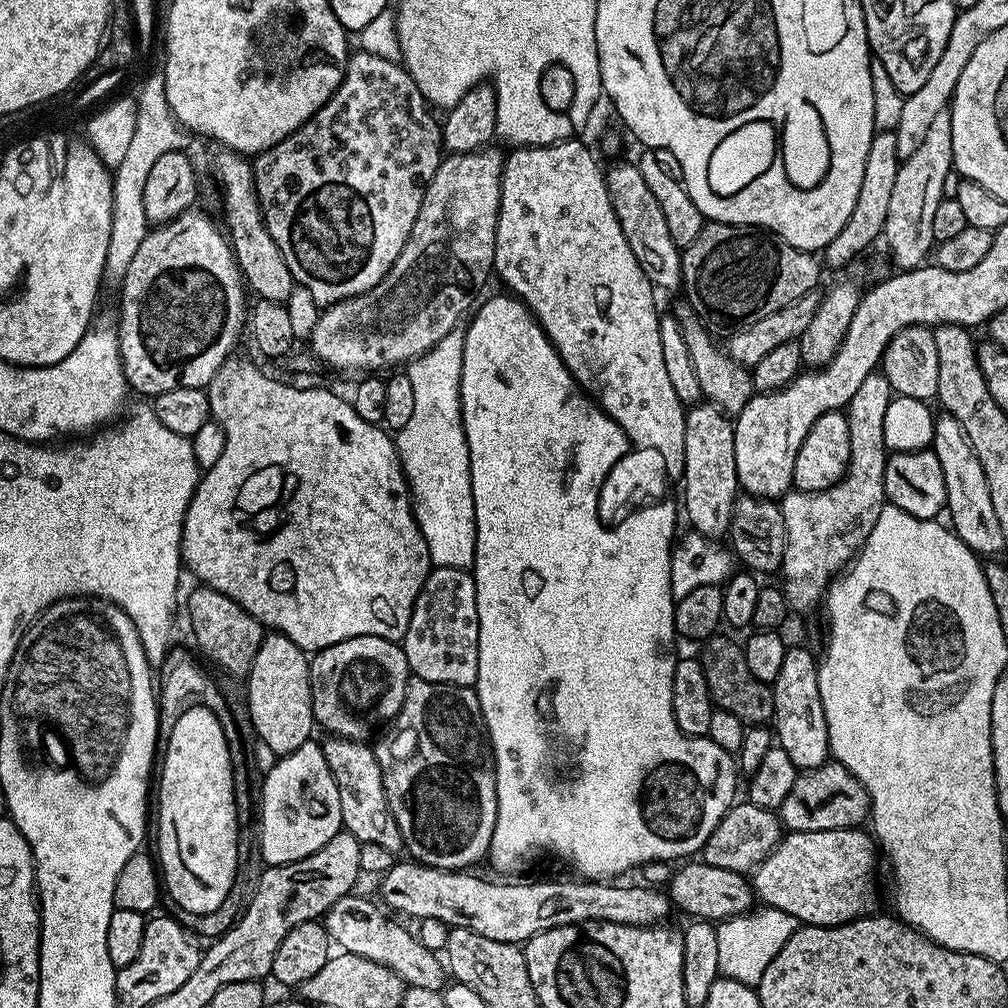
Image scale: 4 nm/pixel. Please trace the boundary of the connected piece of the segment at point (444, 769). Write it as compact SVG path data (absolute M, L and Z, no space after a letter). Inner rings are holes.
M409 679L396 719L391 721L384 734L374 744L374 751L388 805L402 834L403 851L409 852L415 863L428 864L431 868L468 870L473 867L471 864L478 863L480 859L483 861L494 834L498 794L496 761L492 758L492 746L488 742L475 687Z

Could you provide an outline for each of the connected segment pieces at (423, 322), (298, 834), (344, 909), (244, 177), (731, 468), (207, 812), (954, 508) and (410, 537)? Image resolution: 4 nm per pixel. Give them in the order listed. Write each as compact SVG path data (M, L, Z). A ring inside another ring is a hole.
M485 146L479 152L448 154L441 159L437 172L426 186L422 206L418 206L418 218L414 218L410 238L406 238L406 246L402 246L402 254L398 254L390 270L370 290L337 304L329 304L321 311L310 337L310 352L316 360L318 358L332 368L360 372L356 374L380 370L376 368L391 369L407 365L426 354L448 332L457 329L459 324L456 323L460 319L463 321L469 309L477 303L476 295L483 290L488 275L491 277L494 272L492 263L500 213L500 179L506 159L505 153L494 147Z
M309 742L298 746L290 754L279 757L273 768L267 769L264 789L258 792L258 843L259 859L265 865L289 864L295 860L314 854L314 850L322 850L330 838L334 838L342 830L342 802L338 802L338 786L336 779L330 774L330 766L326 766L324 749L319 743Z
M349 894L338 898L338 902L334 902L334 906L330 906L330 910L323 917L322 923L331 943L337 949L358 954L358 958L370 958L372 962L394 970L394 974L398 974L398 978L402 978L408 988L440 992L446 984L445 961L435 951L427 949L411 931L408 933L399 924L401 921L389 915L375 899L367 900L364 896L356 895Z
M220 150L212 160L212 172L220 183L220 192L224 195L224 220L228 223L226 235L232 245L232 254L240 268L243 283L253 292L253 297L279 304L287 302L294 287L290 266L282 258L282 250L270 238L266 230L264 216L260 212L260 203L256 197L256 183L252 177L253 161L247 155L231 150Z
M701 402L695 406L687 409L684 417L686 422L686 450L684 451L684 474L682 477L682 483L684 483L684 508L682 504L682 512L688 515L688 520L695 531L702 533L702 535L709 538L724 538L727 537L728 527L732 521L732 507L736 501L738 495L738 485L736 483L736 467L734 466L734 424L731 419L725 413L721 412L715 404L711 402Z
M194 706L178 718L167 729L168 745L163 745L162 760L164 756L164 765L159 765L158 780L160 776L160 813L155 813L154 828L156 824L156 848L160 851L158 855L158 868L162 873L162 884L166 889L166 896L173 900L184 912L189 912L192 916L208 916L211 912L216 912L228 900L232 888L236 884L236 863L238 862L238 838L240 837L240 823L236 821L236 803L234 802L234 778L232 777L232 763L230 762L230 750L226 746L226 738L222 734L222 726L218 718L208 708Z
M947 414L936 416L934 438L930 451L938 458L942 466L942 478L946 482L946 516L952 519L951 531L970 551L980 558L996 558L1006 547L1002 536L1002 525L998 522L998 513L994 510L994 498L990 498L990 486L986 486L986 474L982 474L982 462L970 446L966 434L958 421Z
M236 359L225 360L206 389L211 419L222 426L224 445L222 454L218 454L218 462L214 462L214 466L201 475L194 498L190 498L180 543L183 567L187 571L189 568L200 579L197 581L201 585L226 594L226 598L234 598L234 602L238 602L238 606L246 609L265 629L281 632L309 654L315 654L326 646L334 646L334 642L346 642L346 638L359 636L403 641L416 599L434 565L430 550L426 550L426 538L422 538L422 530L412 512L412 493L408 491L408 479L400 465L395 439L381 425L362 422L345 397L343 400L324 388L295 388L292 384L283 384L259 372L250 361Z

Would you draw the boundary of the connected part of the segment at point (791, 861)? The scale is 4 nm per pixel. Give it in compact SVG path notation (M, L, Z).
M860 828L788 832L781 835L776 849L756 865L751 873L750 883L755 899L761 905L782 910L801 925L837 928L839 924L849 924L851 920L858 920L877 911L876 896L872 893L872 871L876 868L876 856L878 860L875 839Z

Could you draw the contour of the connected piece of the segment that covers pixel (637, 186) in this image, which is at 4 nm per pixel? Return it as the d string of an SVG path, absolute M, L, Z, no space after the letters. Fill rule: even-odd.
M624 160L621 164L616 164L611 169L610 167L605 171L604 181L608 187L608 193L610 194L610 202L614 206L614 214L618 217L618 226L622 226L622 234L626 234L626 242L630 245L630 250L634 253L634 258L638 258L638 266L642 266L642 274L646 274L646 278L652 283L653 289L660 290L660 288L665 288L666 291L672 292L681 287L684 283L682 278L682 262L680 261L680 253L682 249L676 245L674 238L670 238L670 229L666 226L666 218L662 214L662 210L658 206L658 201L654 198L654 193L647 188L646 181L642 178L642 170L640 169L639 163L633 162L632 164L628 160Z

